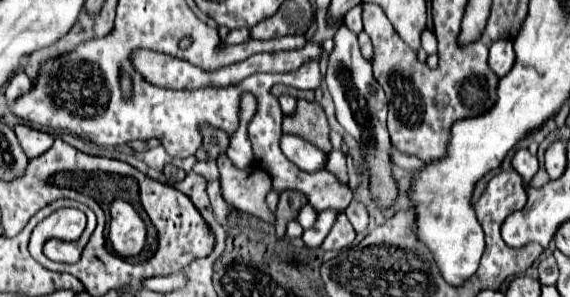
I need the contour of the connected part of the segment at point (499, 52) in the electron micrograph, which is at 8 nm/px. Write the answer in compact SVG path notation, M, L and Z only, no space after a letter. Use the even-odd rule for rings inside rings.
M498 40L490 46L490 58L488 58L488 66L490 70L502 78L504 74L508 74L508 70L512 68L514 62L514 50L512 50L512 40Z

